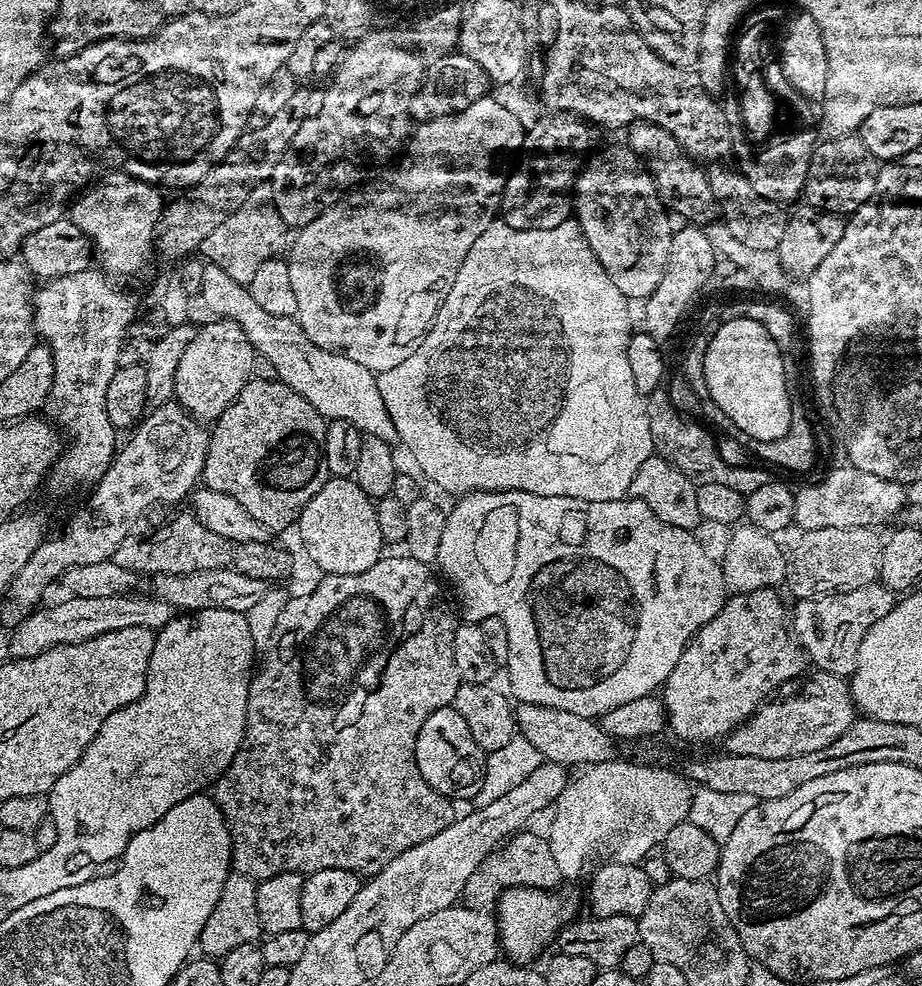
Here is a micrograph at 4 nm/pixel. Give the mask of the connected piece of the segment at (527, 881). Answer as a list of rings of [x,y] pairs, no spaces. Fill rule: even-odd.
[[[521,830],[509,837],[500,847],[489,854],[480,864],[478,870],[470,876],[464,887],[463,905],[470,909],[482,909],[492,912],[507,888],[531,887],[555,889],[563,879],[560,869],[553,859],[547,837],[529,830]]]

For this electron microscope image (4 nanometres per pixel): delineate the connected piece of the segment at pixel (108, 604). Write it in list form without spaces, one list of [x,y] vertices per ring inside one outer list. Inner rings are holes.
[[[145,594],[142,597],[136,595],[110,595],[103,598],[68,596],[64,598],[64,601],[48,608],[38,608],[11,629],[7,655],[11,659],[36,657],[56,645],[77,644],[109,633],[110,630],[126,629],[133,626],[142,626],[157,632],[165,628],[177,615],[178,610],[170,606],[168,602],[162,602],[161,599],[150,594]]]

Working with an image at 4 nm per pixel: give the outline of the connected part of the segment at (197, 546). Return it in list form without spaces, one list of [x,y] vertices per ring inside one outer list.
[[[184,510],[181,516],[166,521],[149,536],[138,536],[133,534],[125,538],[122,546],[114,550],[111,559],[118,566],[137,574],[152,572],[151,574],[162,576],[181,576],[198,570],[226,568],[232,563],[232,541],[206,530],[206,526],[202,526],[202,522],[198,522],[198,518],[188,510]]]

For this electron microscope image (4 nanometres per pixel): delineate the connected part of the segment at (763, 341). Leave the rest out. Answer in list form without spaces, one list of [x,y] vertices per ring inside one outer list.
[[[738,317],[724,322],[714,338],[710,339],[710,346],[705,354],[705,388],[708,391],[707,399],[717,403],[722,413],[734,422],[736,432],[745,432],[749,441],[761,440],[770,444],[775,439],[782,438],[790,428],[791,400],[787,394],[783,356],[766,328],[753,318]]]

